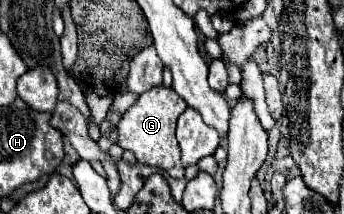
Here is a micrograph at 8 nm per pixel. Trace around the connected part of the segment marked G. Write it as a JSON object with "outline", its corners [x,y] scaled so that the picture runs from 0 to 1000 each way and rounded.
{"outline":[[[477,397],[442,407],[436,425],[413,435],[401,472],[349,556],[343,678],[355,696],[378,696],[407,762],[477,780],[477,799],[488,799],[494,827],[529,836],[535,780],[523,752],[523,687],[506,640],[506,603],[512,603],[512,556],[535,528],[541,500],[547,491],[535,481],[535,463],[500,407],[477,407]]]}

